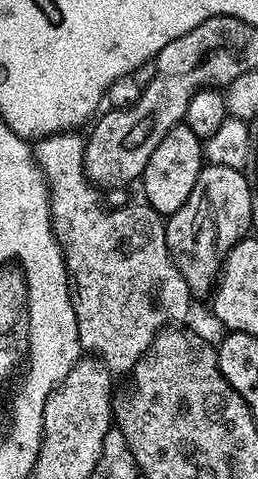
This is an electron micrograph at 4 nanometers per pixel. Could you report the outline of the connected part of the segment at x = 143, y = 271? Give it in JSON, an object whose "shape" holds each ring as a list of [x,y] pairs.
{"shape":[[[78,134],[43,136],[32,144],[34,163],[40,169],[49,193],[50,229],[66,263],[66,277],[70,280],[72,310],[76,310],[80,342],[87,353],[103,360],[111,373],[129,373],[146,353],[157,332],[185,321],[182,319],[190,312],[192,293],[188,282],[184,282],[180,270],[176,270],[172,262],[166,245],[166,225],[156,210],[142,202],[107,210],[100,203],[97,187],[88,182],[77,184],[74,181],[85,179],[86,168],[82,165],[85,149],[83,137],[78,137]]]}

